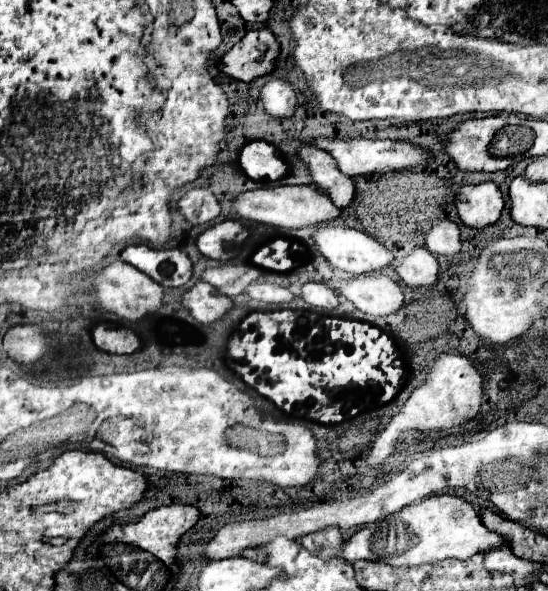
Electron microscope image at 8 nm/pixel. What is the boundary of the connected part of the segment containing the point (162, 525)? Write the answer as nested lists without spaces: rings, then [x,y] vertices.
[[[170,505],[170,507],[160,507],[160,509],[152,509],[148,511],[138,523],[128,523],[120,527],[112,527],[106,533],[114,533],[114,537],[118,537],[120,541],[126,541],[126,545],[138,547],[142,551],[152,553],[154,557],[158,557],[164,565],[178,565],[178,543],[182,539],[184,533],[188,533],[196,521],[200,519],[200,511],[192,505]]]

